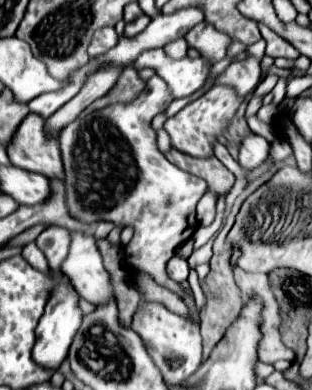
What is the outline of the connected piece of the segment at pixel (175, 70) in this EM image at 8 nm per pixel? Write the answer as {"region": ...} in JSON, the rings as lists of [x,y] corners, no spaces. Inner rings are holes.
{"region":[[[163,48],[155,50],[145,50],[133,64],[137,70],[143,68],[155,68],[157,74],[167,82],[173,98],[185,98],[199,90],[207,76],[209,76],[209,62],[203,58],[189,58],[185,56],[183,60],[171,60],[165,56]]]}

